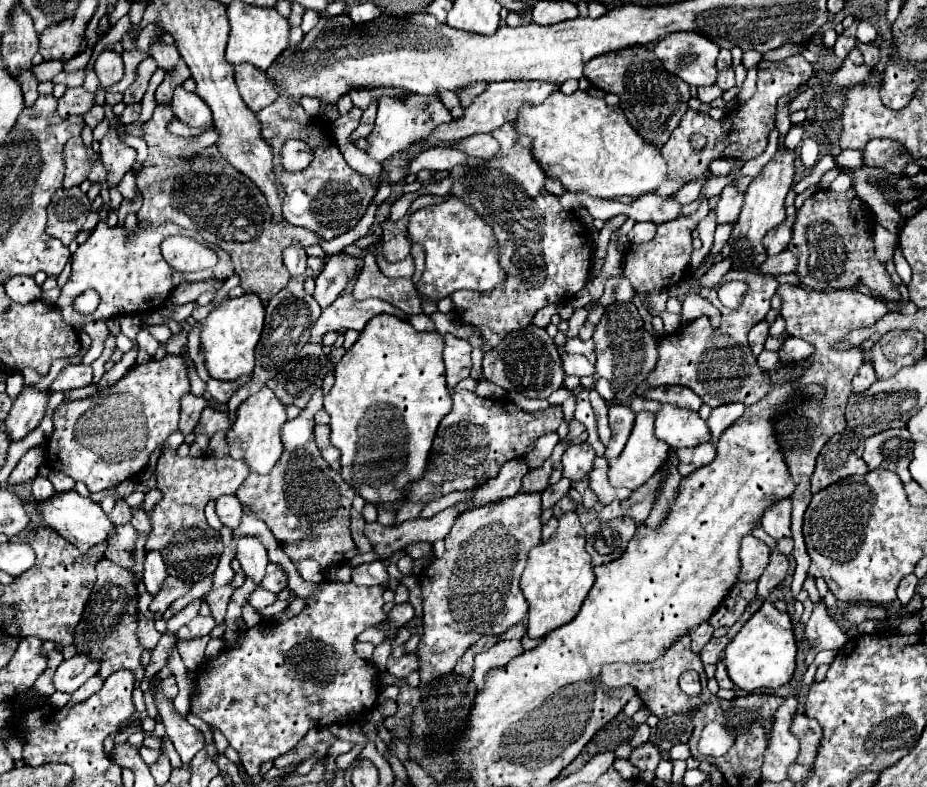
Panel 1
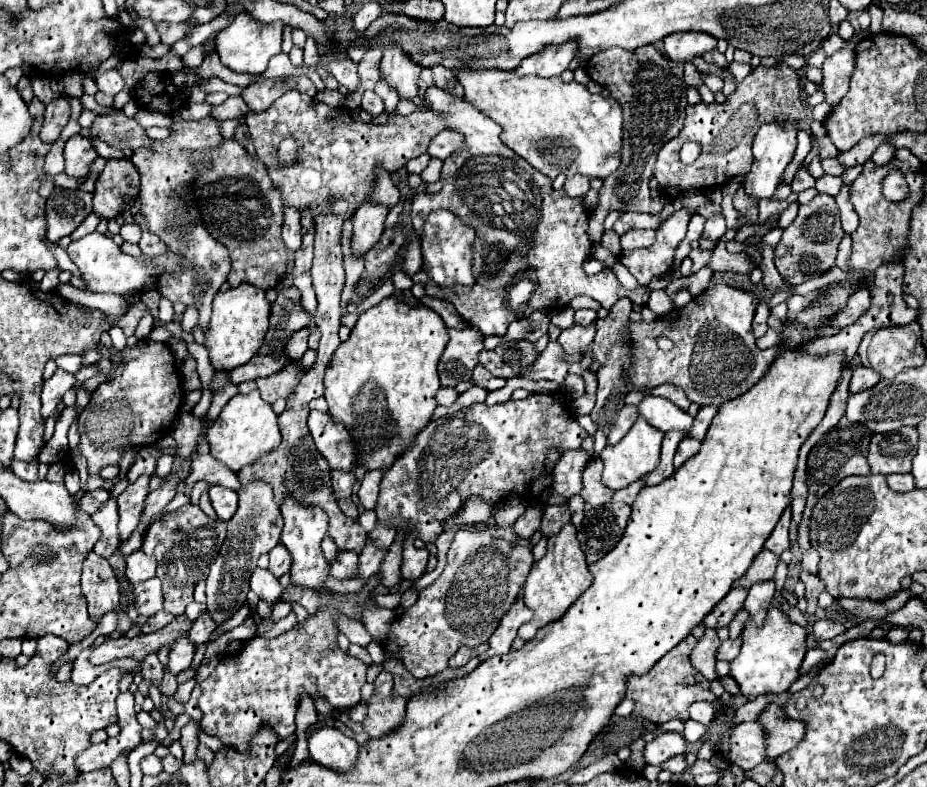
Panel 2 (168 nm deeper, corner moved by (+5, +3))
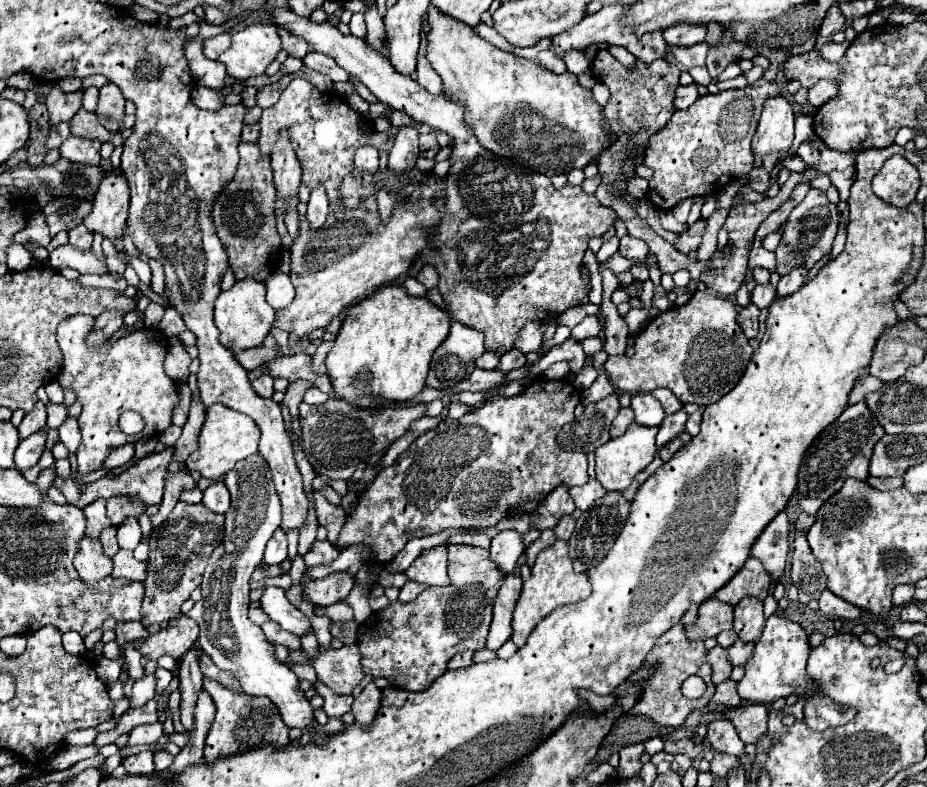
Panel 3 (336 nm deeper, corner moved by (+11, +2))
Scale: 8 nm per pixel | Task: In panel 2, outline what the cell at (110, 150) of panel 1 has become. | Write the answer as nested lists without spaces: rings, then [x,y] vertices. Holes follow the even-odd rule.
[[[109,158],[95,182],[93,212],[103,218],[115,218],[127,198],[135,198],[139,190],[139,172],[129,158]]]

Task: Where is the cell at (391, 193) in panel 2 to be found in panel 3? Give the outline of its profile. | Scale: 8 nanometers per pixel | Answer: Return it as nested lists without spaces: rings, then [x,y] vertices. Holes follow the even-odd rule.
[[[361,147],[357,153],[355,153],[355,165],[369,171],[369,173],[375,173],[379,169],[379,155],[377,155],[377,149],[375,147]]]

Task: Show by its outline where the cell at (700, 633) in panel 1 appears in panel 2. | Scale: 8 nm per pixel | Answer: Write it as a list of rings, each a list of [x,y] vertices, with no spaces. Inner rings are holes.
[[[705,628],[703,638],[697,640],[693,652],[691,652],[691,664],[707,678],[713,680],[715,676],[715,650],[719,648],[719,638],[713,628]]]

